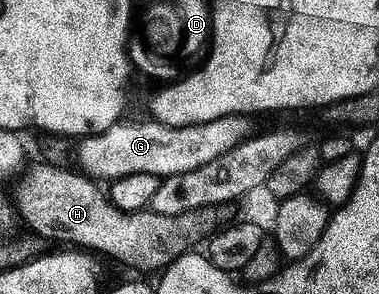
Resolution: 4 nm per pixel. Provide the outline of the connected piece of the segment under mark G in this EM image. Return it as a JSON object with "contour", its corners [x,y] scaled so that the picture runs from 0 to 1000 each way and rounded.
{"contour":[[[628,391],[533,425],[451,432],[391,405],[322,405],[280,452],[222,469],[201,497],[198,548],[211,585],[259,622],[296,622],[346,595],[409,595],[427,609],[493,595],[493,582],[525,582],[525,568],[567,554],[567,541],[660,476],[657,412],[654,395]]]}

